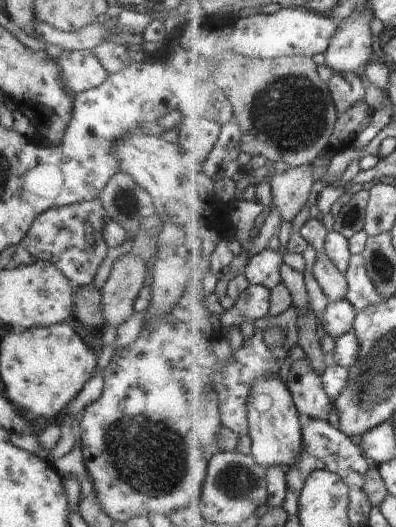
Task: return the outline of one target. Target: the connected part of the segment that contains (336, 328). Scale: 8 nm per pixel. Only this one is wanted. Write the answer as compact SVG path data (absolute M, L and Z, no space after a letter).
M330 301L325 313L321 314L324 330L335 340L354 329L359 312L351 301Z

